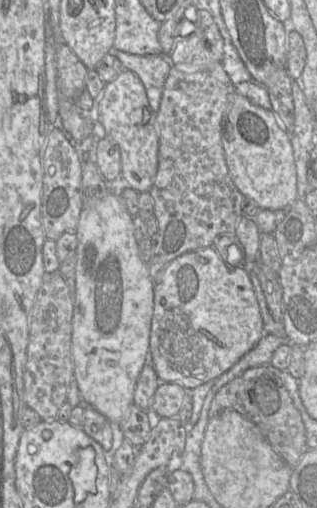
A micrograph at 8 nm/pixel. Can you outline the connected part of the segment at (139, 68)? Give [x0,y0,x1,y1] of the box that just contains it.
[110,48,171,112]

